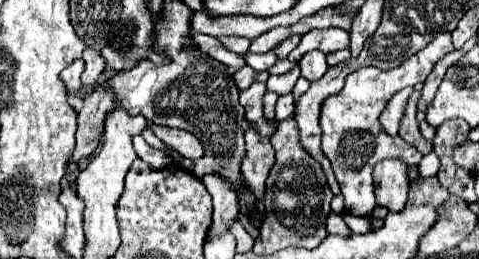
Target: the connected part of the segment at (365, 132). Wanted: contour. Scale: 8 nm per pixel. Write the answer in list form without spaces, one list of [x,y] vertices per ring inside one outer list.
[[[442,33],[436,39],[432,39],[422,51],[406,59],[402,65],[382,71],[376,67],[364,67],[354,71],[350,77],[346,77],[346,85],[340,93],[328,97],[322,105],[320,125],[322,125],[322,151],[330,159],[336,181],[340,183],[344,205],[352,215],[368,215],[376,207],[376,195],[372,185],[372,167],[382,159],[402,159],[410,167],[418,167],[422,155],[406,143],[402,137],[390,137],[380,127],[380,113],[384,111],[386,103],[392,99],[394,93],[398,93],[404,87],[412,87],[416,83],[422,83],[430,71],[434,69],[434,63],[442,59],[442,55],[448,55],[454,49],[450,41],[450,33]]]

